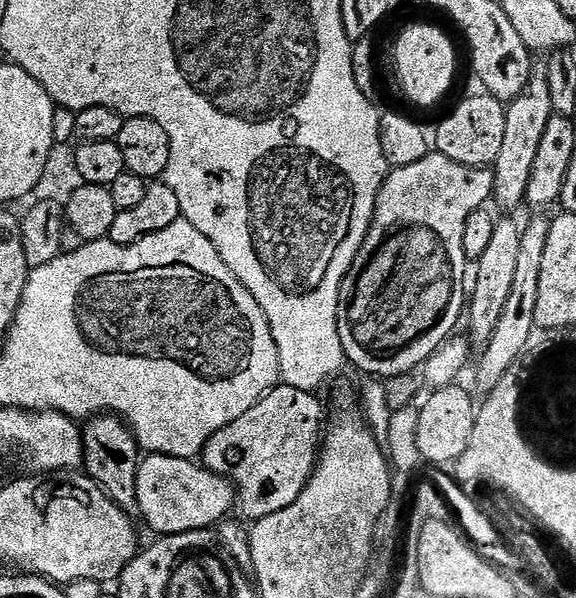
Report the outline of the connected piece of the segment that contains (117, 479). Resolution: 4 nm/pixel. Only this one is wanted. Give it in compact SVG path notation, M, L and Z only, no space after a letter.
M97 415L90 418L83 427L84 470L108 493L111 501L117 503L126 513L134 512L136 503L136 472L139 469L141 451L126 424L114 415Z

